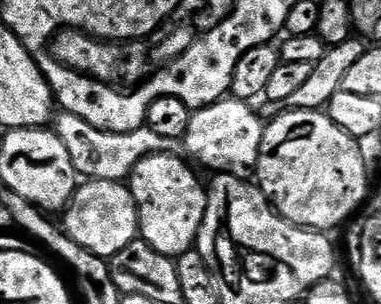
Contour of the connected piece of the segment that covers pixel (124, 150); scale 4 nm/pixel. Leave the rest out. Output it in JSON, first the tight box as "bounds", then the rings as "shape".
{"bounds":[53,111,186,182],"shape":[[[68,111],[54,116],[53,130],[61,137],[61,141],[65,141],[65,149],[69,149],[69,158],[75,166],[76,176],[84,180],[105,179],[122,182],[130,176],[132,168],[147,155],[182,156],[186,152],[186,142],[183,139],[158,136],[145,125],[129,133],[113,133],[97,129],[89,125],[89,121]]]}

